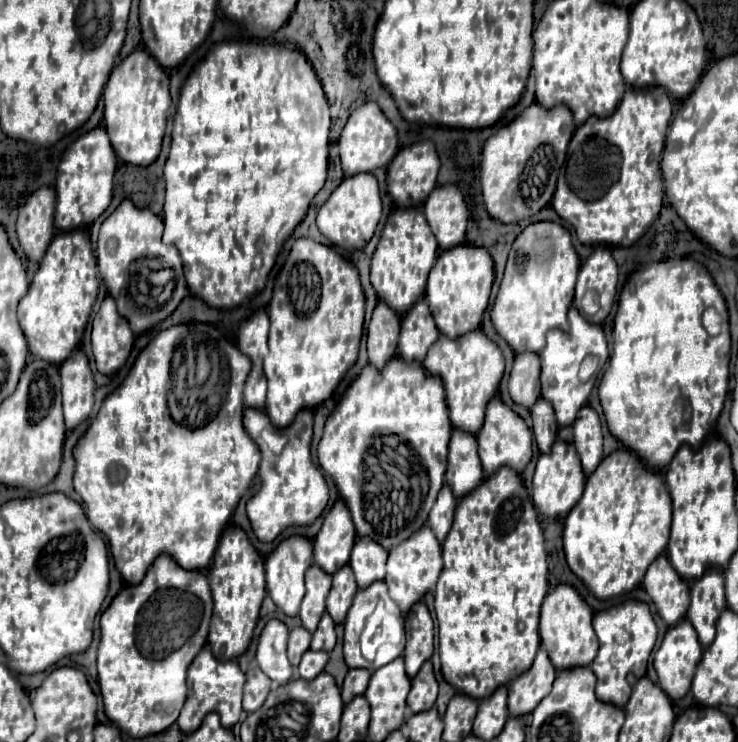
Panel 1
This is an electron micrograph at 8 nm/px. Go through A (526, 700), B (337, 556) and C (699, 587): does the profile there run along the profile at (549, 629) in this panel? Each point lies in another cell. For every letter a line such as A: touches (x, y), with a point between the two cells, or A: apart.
A: touches (548, 657)
B: apart
C: apart

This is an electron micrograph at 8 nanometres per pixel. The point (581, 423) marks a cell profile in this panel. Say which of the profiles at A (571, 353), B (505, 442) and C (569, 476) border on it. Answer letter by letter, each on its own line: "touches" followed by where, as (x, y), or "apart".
A: touches (577, 414)
B: apart
C: touches (578, 459)

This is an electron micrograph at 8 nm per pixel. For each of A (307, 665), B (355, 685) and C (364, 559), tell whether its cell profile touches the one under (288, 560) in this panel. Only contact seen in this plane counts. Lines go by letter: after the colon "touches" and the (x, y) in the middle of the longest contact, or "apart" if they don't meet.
A: apart
B: apart
C: apart

